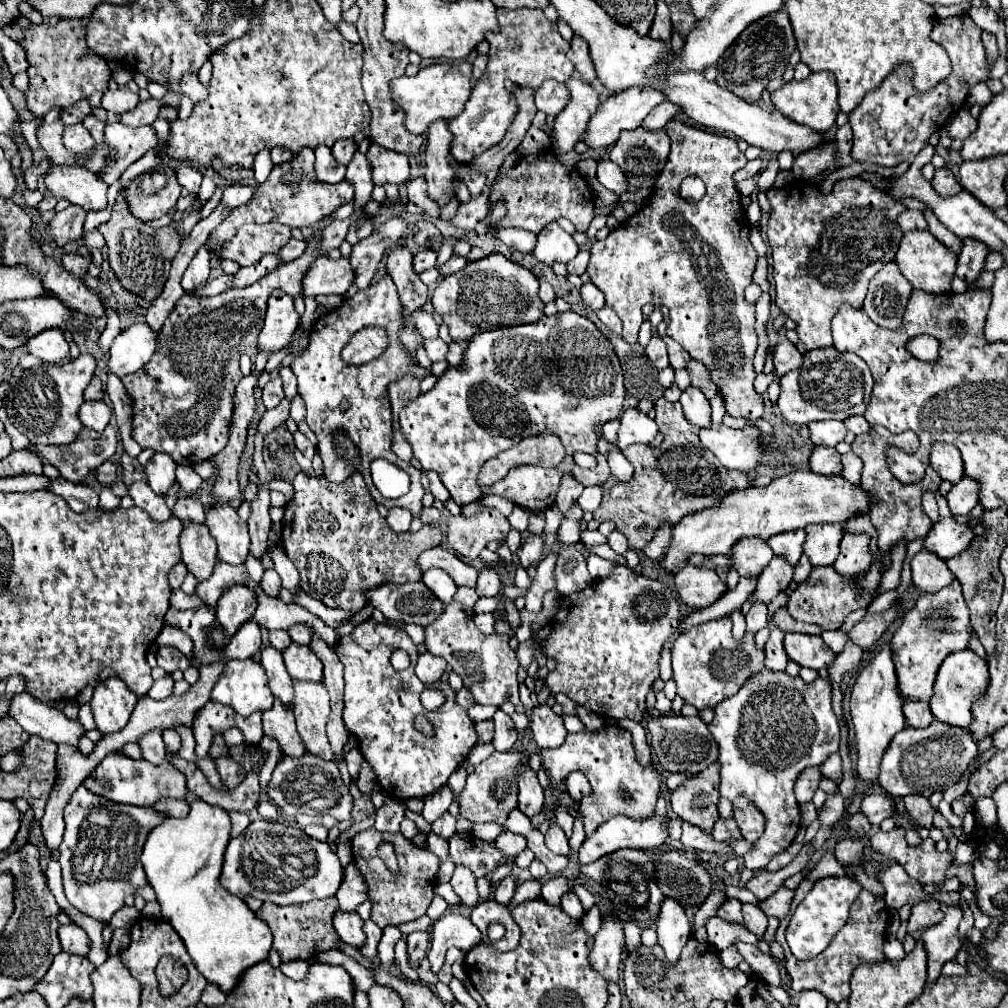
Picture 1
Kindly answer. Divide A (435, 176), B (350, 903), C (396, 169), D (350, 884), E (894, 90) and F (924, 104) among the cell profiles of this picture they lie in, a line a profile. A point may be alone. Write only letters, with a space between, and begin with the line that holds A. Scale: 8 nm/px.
A
B D
C
E F

